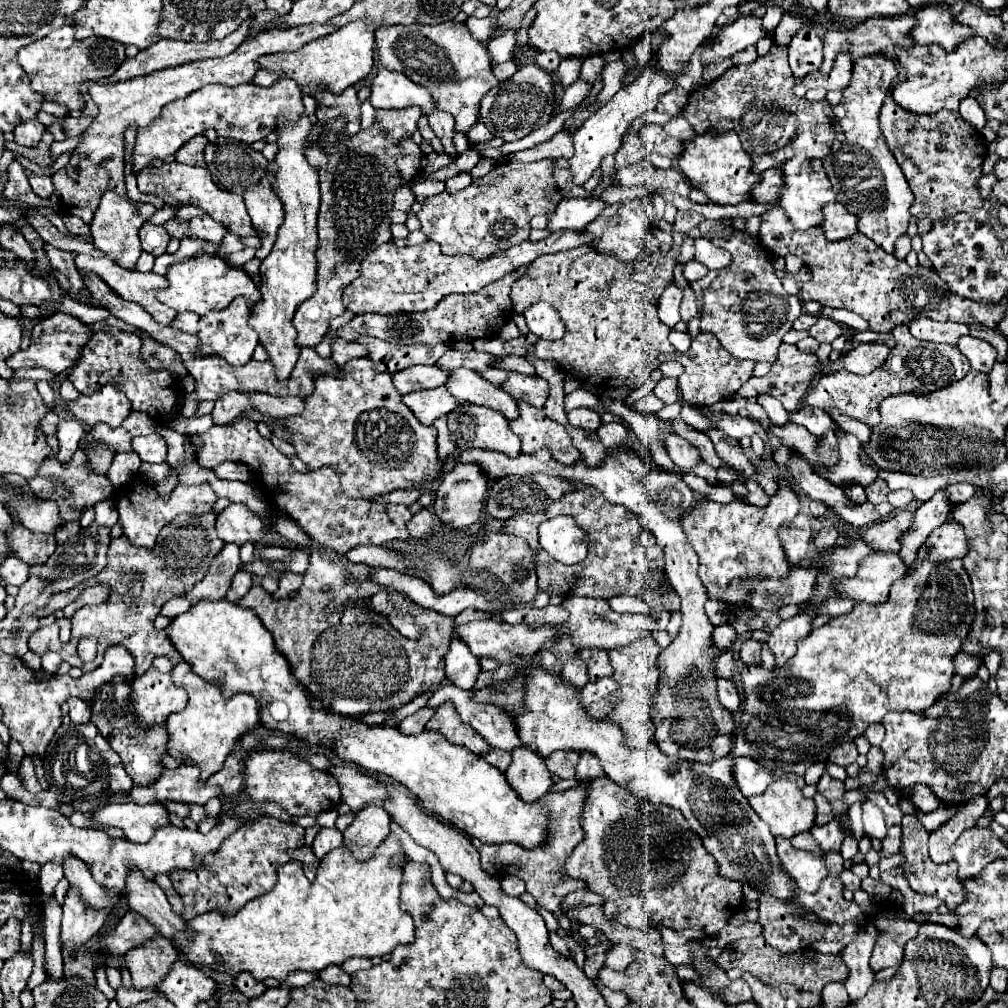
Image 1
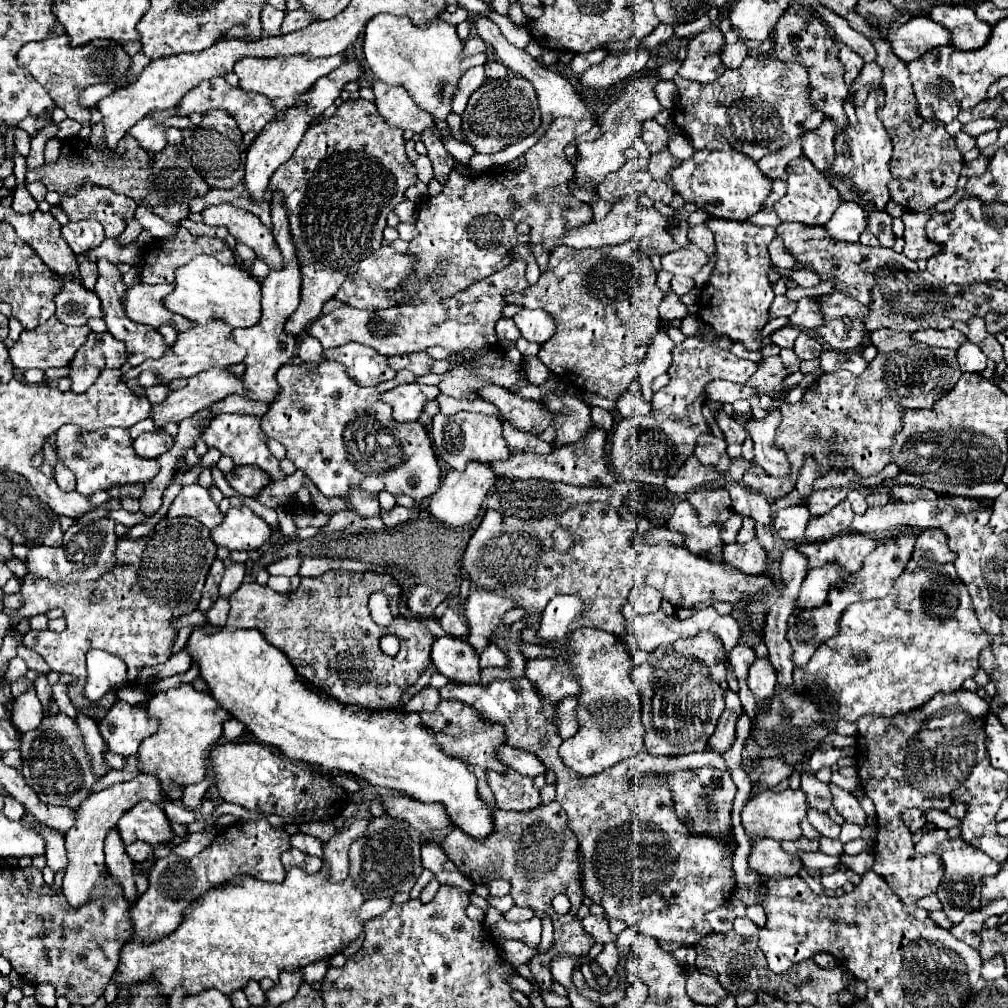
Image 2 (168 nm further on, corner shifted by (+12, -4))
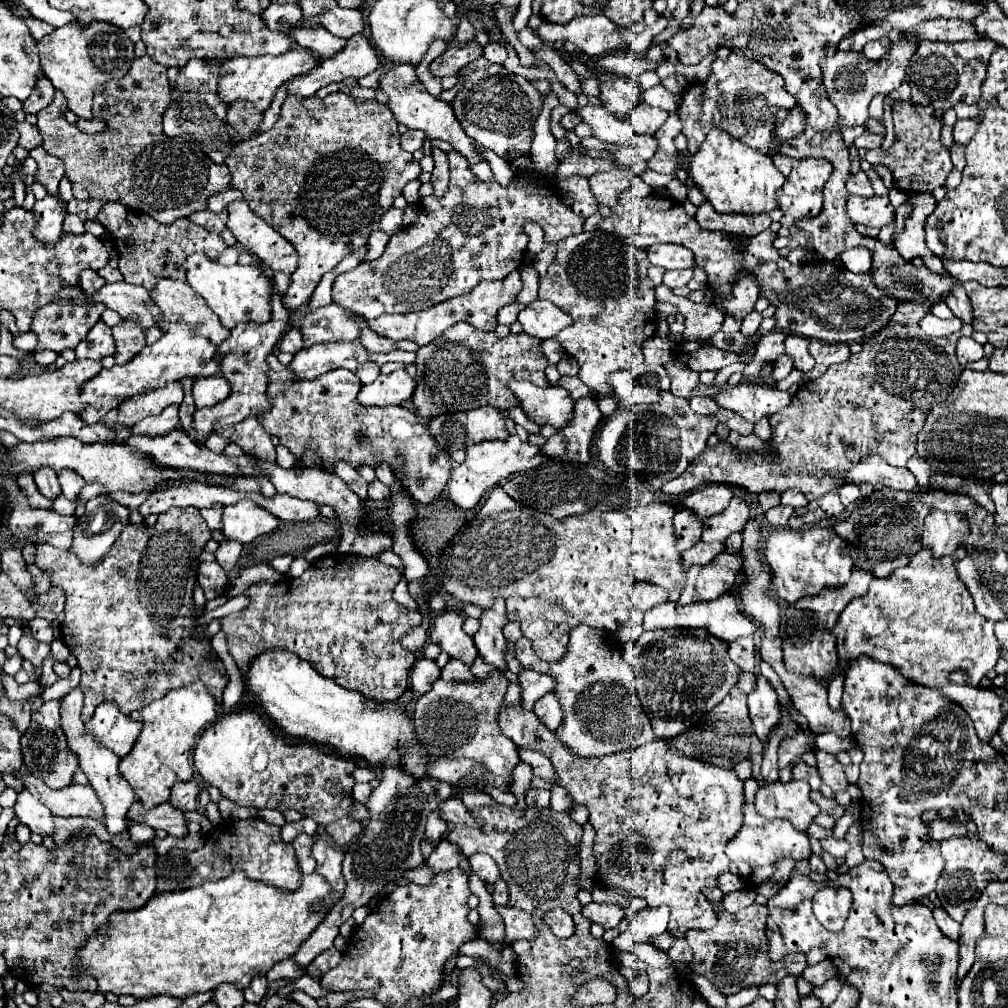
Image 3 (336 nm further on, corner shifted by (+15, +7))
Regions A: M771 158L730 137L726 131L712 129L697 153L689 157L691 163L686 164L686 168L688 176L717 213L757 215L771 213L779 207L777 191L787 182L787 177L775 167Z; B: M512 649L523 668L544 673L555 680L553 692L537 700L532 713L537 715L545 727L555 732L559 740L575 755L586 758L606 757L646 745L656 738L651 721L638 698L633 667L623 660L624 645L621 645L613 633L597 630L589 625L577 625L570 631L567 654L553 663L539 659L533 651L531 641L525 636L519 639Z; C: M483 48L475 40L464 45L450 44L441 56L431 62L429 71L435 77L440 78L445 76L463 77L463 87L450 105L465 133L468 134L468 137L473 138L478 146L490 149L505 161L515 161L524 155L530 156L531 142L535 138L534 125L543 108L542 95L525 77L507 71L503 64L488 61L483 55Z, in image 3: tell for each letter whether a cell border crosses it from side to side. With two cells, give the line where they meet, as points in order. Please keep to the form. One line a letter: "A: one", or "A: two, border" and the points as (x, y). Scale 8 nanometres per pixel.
A: one
B: two, border (551, 692), (557, 697), (558, 704), (562, 710), (560, 725), (553, 731)
C: two, border (482, 55), (467, 62), (459, 70), (458, 75)

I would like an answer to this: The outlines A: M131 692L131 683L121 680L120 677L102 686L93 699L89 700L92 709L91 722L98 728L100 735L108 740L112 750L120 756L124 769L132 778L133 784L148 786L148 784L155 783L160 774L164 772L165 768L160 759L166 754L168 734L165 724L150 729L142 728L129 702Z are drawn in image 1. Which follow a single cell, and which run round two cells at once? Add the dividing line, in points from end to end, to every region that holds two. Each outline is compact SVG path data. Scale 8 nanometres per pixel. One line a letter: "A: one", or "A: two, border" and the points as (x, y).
A: one

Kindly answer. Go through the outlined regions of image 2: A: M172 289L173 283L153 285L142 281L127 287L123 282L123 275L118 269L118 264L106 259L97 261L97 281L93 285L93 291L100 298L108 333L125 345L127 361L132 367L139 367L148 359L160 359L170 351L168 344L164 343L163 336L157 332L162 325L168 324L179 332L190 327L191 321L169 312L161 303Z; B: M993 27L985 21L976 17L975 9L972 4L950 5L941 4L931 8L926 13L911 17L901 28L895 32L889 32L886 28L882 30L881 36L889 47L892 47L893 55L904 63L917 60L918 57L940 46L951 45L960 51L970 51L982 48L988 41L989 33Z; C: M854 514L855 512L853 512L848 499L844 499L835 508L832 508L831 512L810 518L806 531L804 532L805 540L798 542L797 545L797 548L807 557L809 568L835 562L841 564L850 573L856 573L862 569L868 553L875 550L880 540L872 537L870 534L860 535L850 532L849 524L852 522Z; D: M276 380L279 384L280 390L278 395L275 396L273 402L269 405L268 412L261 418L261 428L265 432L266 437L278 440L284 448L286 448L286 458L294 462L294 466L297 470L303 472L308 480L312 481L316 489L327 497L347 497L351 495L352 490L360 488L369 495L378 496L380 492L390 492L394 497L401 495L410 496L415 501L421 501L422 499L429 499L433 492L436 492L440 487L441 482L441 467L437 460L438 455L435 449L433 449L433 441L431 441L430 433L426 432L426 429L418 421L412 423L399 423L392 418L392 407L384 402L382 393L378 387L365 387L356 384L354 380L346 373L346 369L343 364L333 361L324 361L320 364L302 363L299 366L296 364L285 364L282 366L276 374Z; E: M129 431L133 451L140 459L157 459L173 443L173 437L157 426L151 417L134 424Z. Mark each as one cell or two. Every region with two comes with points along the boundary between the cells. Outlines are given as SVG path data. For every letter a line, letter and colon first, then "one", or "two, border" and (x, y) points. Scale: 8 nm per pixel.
A: two, border (127, 287), (121, 300), (125, 314), (130, 319), (156, 330)
B: two, border (923, 13), (939, 23), (947, 31), (950, 39), (948, 41), (949, 44)
C: two, border (849, 532), (847, 531), (827, 539), (805, 540)
D: one
E: two, border (163, 430), (142, 432), (133, 439)

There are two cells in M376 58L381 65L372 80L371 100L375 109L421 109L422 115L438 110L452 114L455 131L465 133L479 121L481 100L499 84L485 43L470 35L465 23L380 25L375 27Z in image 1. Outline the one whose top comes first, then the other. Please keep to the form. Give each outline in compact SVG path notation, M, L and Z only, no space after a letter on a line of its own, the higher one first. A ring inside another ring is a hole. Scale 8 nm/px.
M452 20L433 25L419 23L395 26L380 25L375 27L374 37L376 39L376 58L379 59L381 67L402 72L412 82L428 88L437 109L452 114L455 131L465 133L474 124L477 124L481 100L491 88L499 84L499 80L493 74L493 64L486 44L472 38L465 23Z
M380 66L370 86L372 92L369 100L375 109L402 110L417 107L421 109L422 115L437 110L428 88L412 82L402 72Z

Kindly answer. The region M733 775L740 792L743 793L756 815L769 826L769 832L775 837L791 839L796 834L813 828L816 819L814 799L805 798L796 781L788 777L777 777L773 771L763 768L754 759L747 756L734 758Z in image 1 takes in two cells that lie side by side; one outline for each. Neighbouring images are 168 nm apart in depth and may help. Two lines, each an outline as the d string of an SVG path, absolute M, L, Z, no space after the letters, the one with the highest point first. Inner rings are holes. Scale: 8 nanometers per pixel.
M742 756L733 760L733 775L740 792L746 799L765 792L768 786L777 779L777 775L773 771L761 767L754 759Z
M777 777L776 781L760 795L748 798L756 815L769 826L769 832L775 837L781 836L791 839L796 834L804 833L813 828L816 819L816 804L814 799L805 798L796 781L788 777Z

